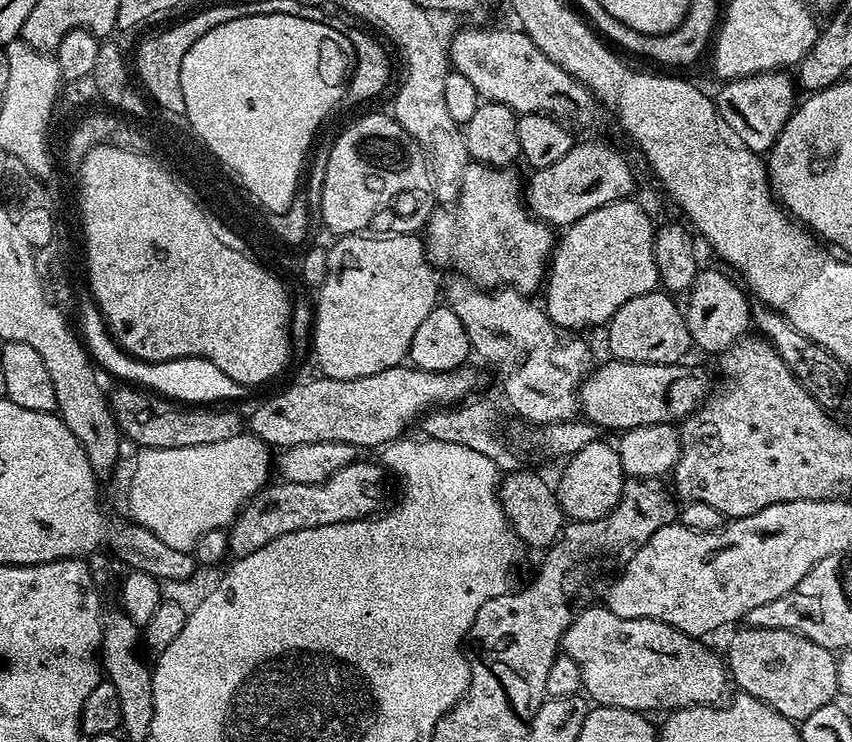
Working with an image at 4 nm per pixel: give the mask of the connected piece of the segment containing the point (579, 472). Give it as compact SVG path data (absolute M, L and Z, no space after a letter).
M603 439L590 442L582 450L567 457L565 464L568 465L560 476L560 485L557 483L554 491L569 521L600 520L603 516L609 516L622 498L626 483L622 462L615 447L606 443Z

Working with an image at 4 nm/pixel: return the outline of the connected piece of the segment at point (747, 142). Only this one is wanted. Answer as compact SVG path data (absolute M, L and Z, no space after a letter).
M777 70L729 80L723 87L720 96L715 97L715 102L717 113L726 125L727 131L729 133L732 131L731 135L751 152L757 154L771 152L778 134L782 134L786 122L796 110L797 81L787 71Z

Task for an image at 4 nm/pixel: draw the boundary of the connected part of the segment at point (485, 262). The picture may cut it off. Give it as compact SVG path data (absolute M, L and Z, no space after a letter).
M469 163L464 177L460 179L460 198L456 206L460 208L433 211L426 225L428 236L423 237L424 247L433 265L441 269L457 268L461 277L471 280L485 290L492 290L497 286L511 286L525 294L539 293L548 274L554 247L553 229L544 221L530 215L522 199L522 176L520 180L519 174L512 171L516 170L511 167L491 168L489 164Z

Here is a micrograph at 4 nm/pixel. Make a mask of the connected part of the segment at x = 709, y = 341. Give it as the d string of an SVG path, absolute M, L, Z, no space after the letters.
M716 268L697 271L692 287L686 293L688 304L684 317L692 343L697 349L713 354L725 352L731 344L745 339L747 332L744 331L752 324L752 304L745 289L735 279L732 281L727 271L724 272Z

